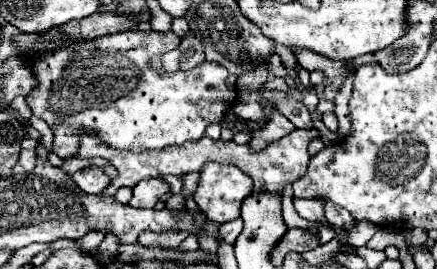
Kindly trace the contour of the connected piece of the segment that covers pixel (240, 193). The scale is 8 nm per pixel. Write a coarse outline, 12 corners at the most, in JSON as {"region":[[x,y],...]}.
{"region":[[205,164],[193,200],[217,224],[239,218],[253,180]]}

